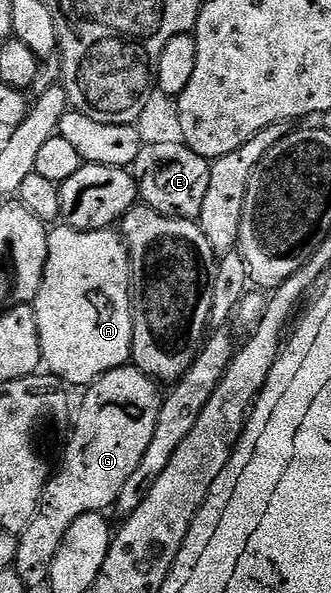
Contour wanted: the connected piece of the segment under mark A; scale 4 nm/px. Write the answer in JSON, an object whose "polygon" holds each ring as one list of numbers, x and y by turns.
{"polygon":[[57,227,49,229,49,255,43,287,39,287,39,295,32,303,39,323,41,360,44,368,66,386,88,387,107,375,107,371,115,371,130,364,133,356,133,295,129,247,112,228,95,231,55,228]]}

